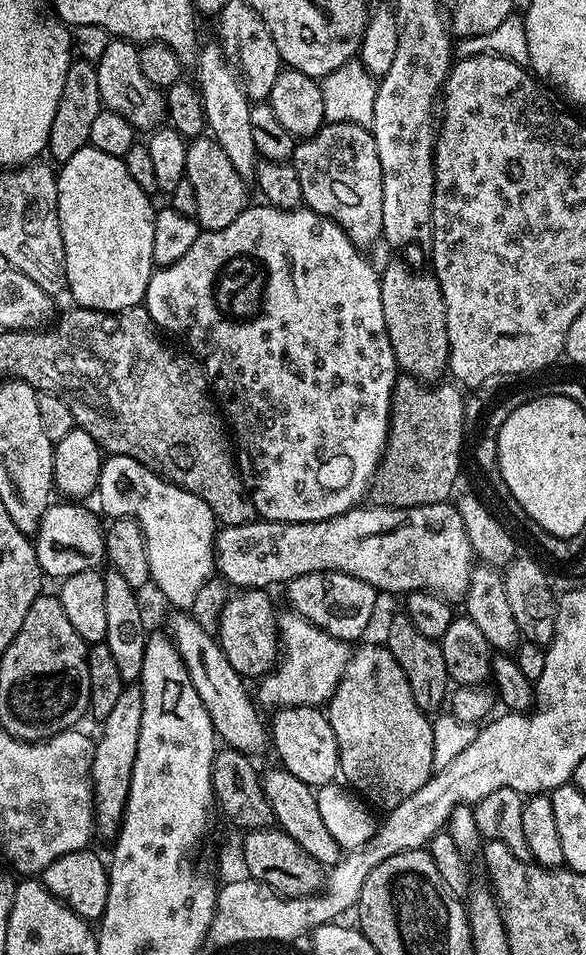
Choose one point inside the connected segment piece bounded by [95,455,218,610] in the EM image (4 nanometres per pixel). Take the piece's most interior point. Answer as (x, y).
(177, 525)

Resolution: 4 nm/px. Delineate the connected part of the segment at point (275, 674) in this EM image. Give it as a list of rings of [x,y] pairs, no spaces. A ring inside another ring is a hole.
[[[284,610],[278,616],[278,648],[283,659],[259,681],[260,689],[254,692],[259,707],[279,710],[294,706],[314,708],[327,705],[352,656],[349,641],[326,634],[326,630],[314,626],[297,612]]]

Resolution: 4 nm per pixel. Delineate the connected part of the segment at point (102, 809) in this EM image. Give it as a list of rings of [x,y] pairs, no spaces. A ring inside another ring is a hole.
[[[125,683],[114,710],[102,722],[104,733],[95,741],[92,759],[92,801],[96,807],[97,837],[105,836],[108,842],[115,841],[121,832],[126,798],[132,792],[130,774],[134,770],[134,758],[140,753],[140,727],[142,726],[142,690],[139,683]]]

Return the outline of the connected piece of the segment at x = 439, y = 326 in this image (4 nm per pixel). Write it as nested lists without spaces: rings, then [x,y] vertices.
[[[392,260],[380,272],[380,289],[382,314],[386,314],[386,334],[390,334],[397,367],[424,383],[439,381],[447,373],[449,338],[446,302],[435,275],[428,270],[415,272],[410,265]]]

